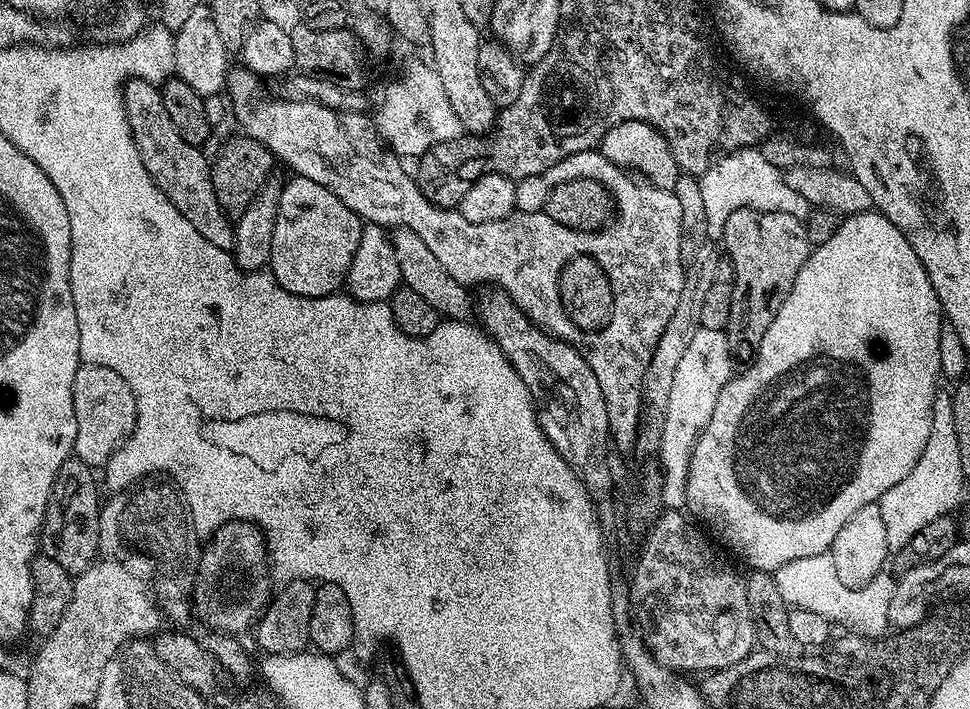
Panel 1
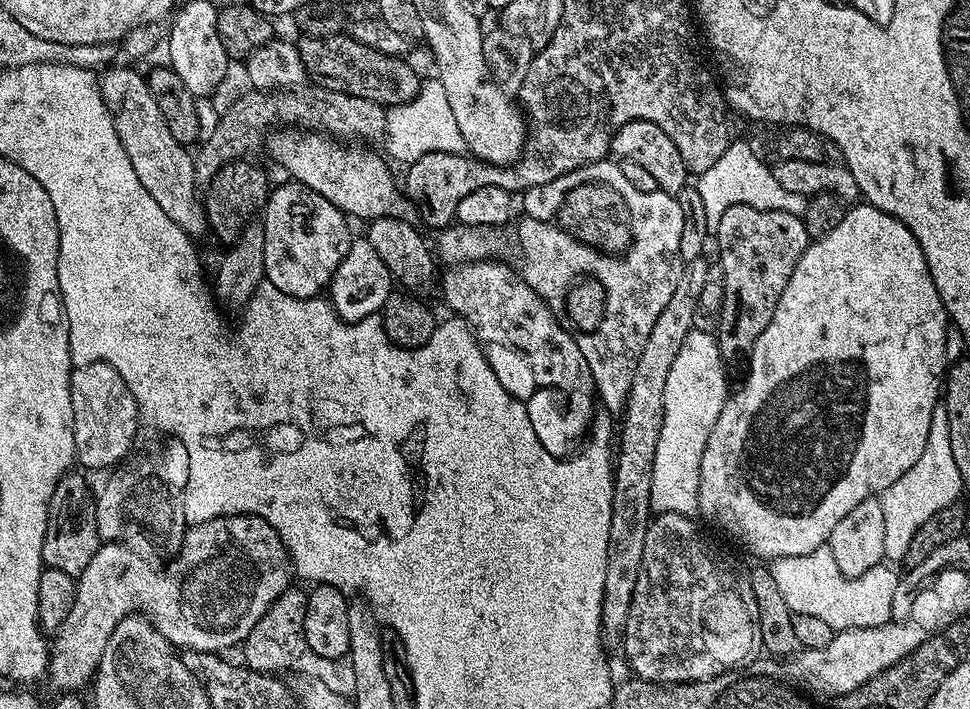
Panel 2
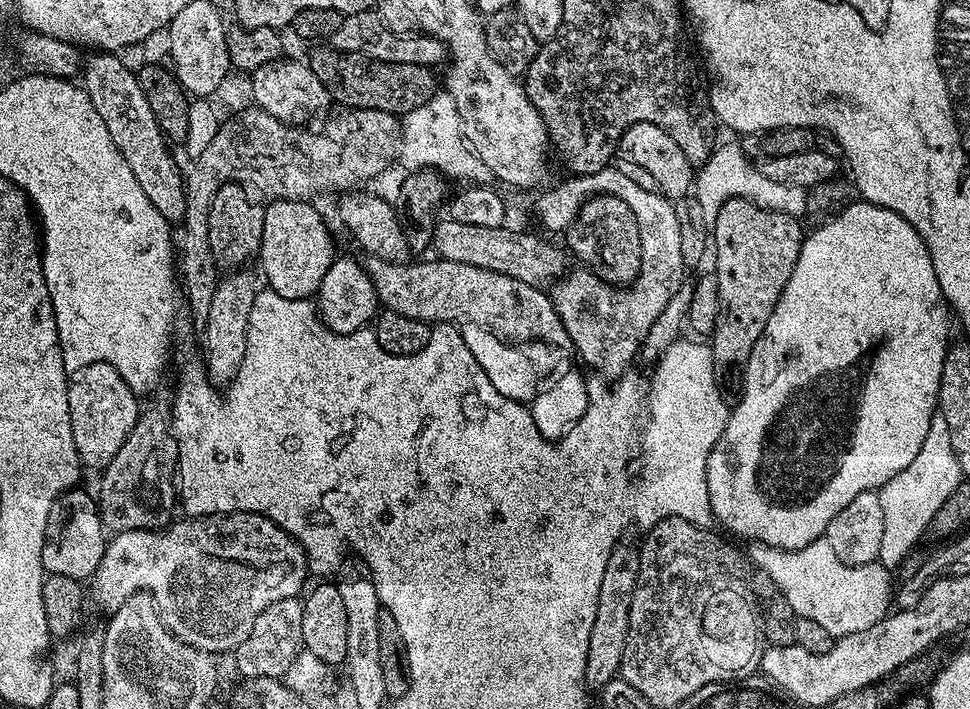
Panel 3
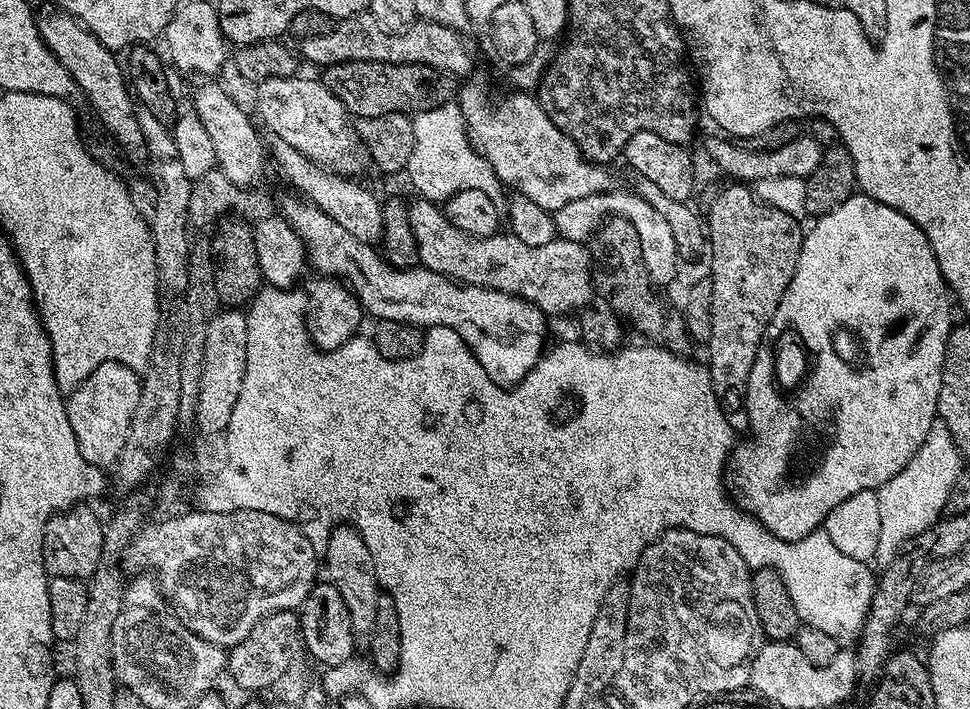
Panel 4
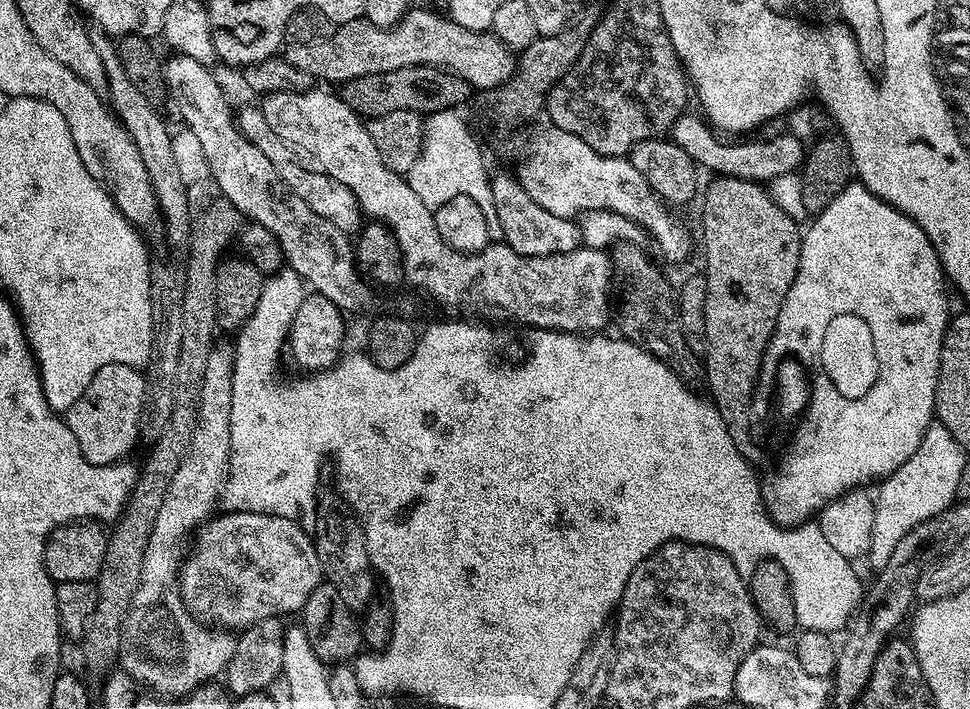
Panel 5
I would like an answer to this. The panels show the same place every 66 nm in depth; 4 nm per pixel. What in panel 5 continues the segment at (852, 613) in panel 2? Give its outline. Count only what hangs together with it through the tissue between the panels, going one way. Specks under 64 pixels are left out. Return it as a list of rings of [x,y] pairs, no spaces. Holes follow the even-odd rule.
[[[805,521],[803,523],[808,532],[800,532],[796,525],[784,527],[780,525],[776,532],[768,532],[768,548],[764,548],[764,556],[756,556],[760,562],[770,560],[776,561],[786,571],[786,576],[790,580],[791,593],[794,596],[794,610],[797,625],[805,631],[836,633],[845,629],[849,616],[859,607],[863,599],[864,586],[853,568],[853,563],[839,554],[830,542],[822,535],[822,530],[817,521]]]

